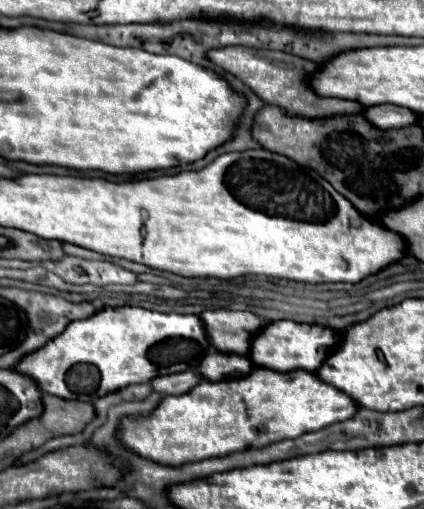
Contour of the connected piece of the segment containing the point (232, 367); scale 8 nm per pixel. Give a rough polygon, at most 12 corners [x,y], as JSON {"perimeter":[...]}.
{"perimeter":[[210,352],[198,366],[206,380],[240,378],[252,370],[248,356]]}

